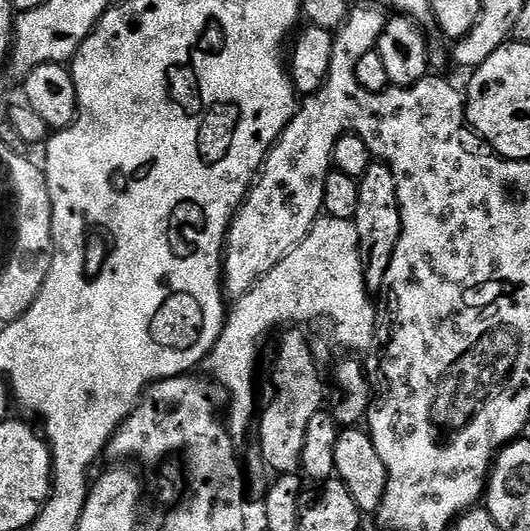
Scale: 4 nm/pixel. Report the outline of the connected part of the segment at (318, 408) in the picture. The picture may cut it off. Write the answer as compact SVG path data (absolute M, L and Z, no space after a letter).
M292 327L280 341L280 350L276 353L276 374L272 377L272 385L276 388L276 394L272 397L272 402L268 407L263 408L258 419L258 429L260 425L260 441L262 443L261 456L265 459L265 464L269 470L273 469L273 474L283 475L286 473L300 473L302 463L302 449L306 447L306 429L310 427L310 419L318 415L325 408L324 405L324 377L320 374L320 369L316 366L316 357L312 354L312 345L308 342L308 337L304 333L299 333L299 328Z

